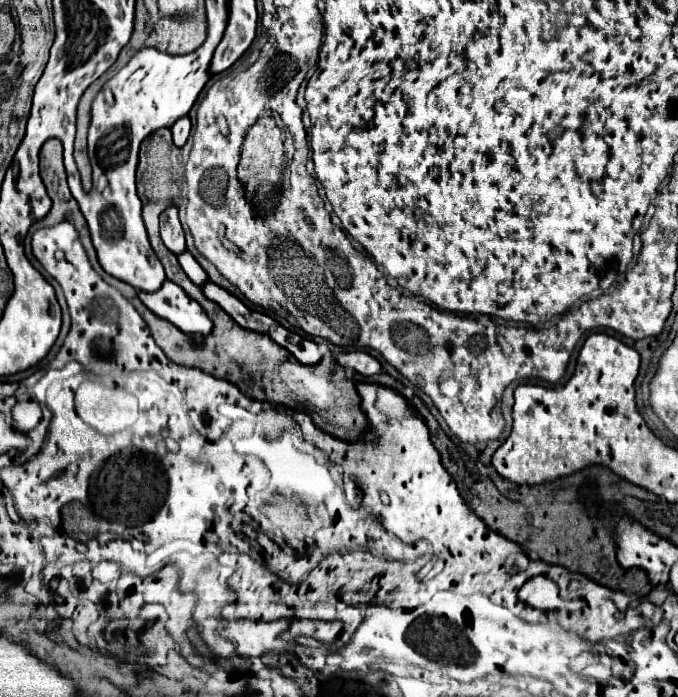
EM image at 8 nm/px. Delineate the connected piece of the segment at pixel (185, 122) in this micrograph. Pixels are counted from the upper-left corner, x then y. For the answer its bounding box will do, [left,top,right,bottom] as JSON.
[170,116,190,148]

